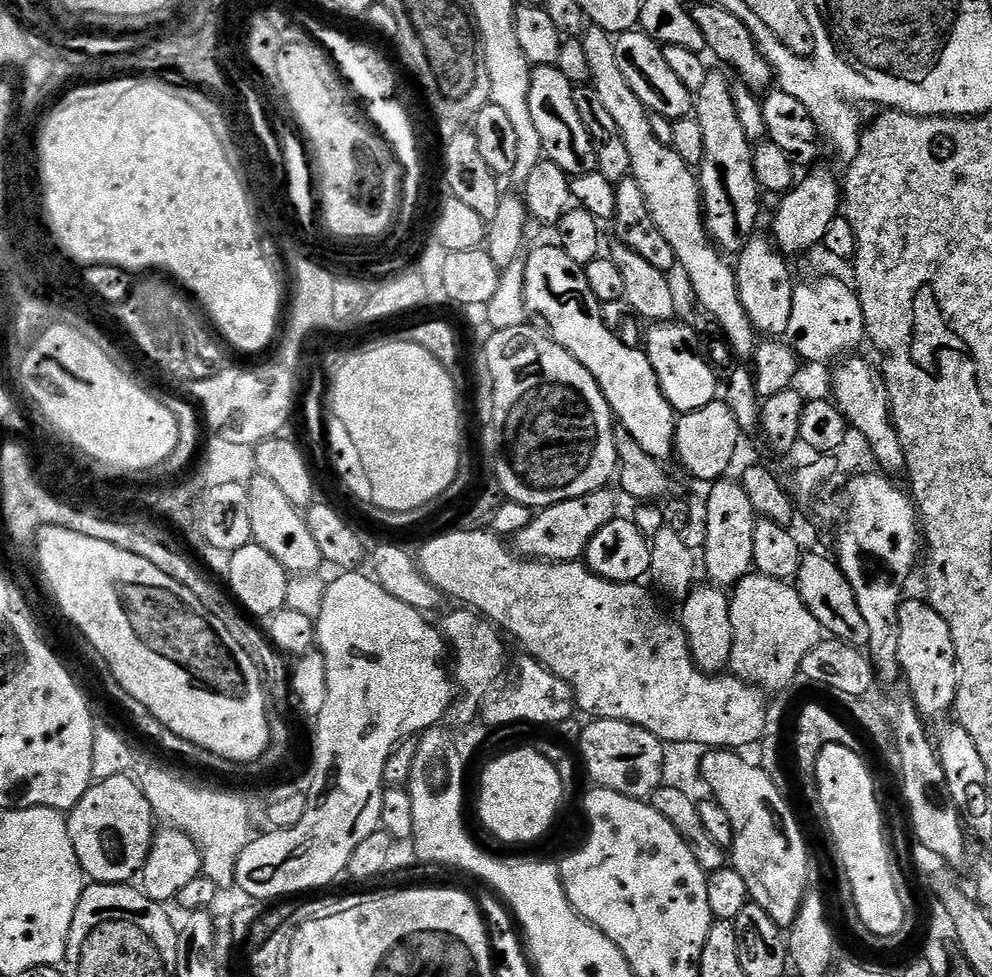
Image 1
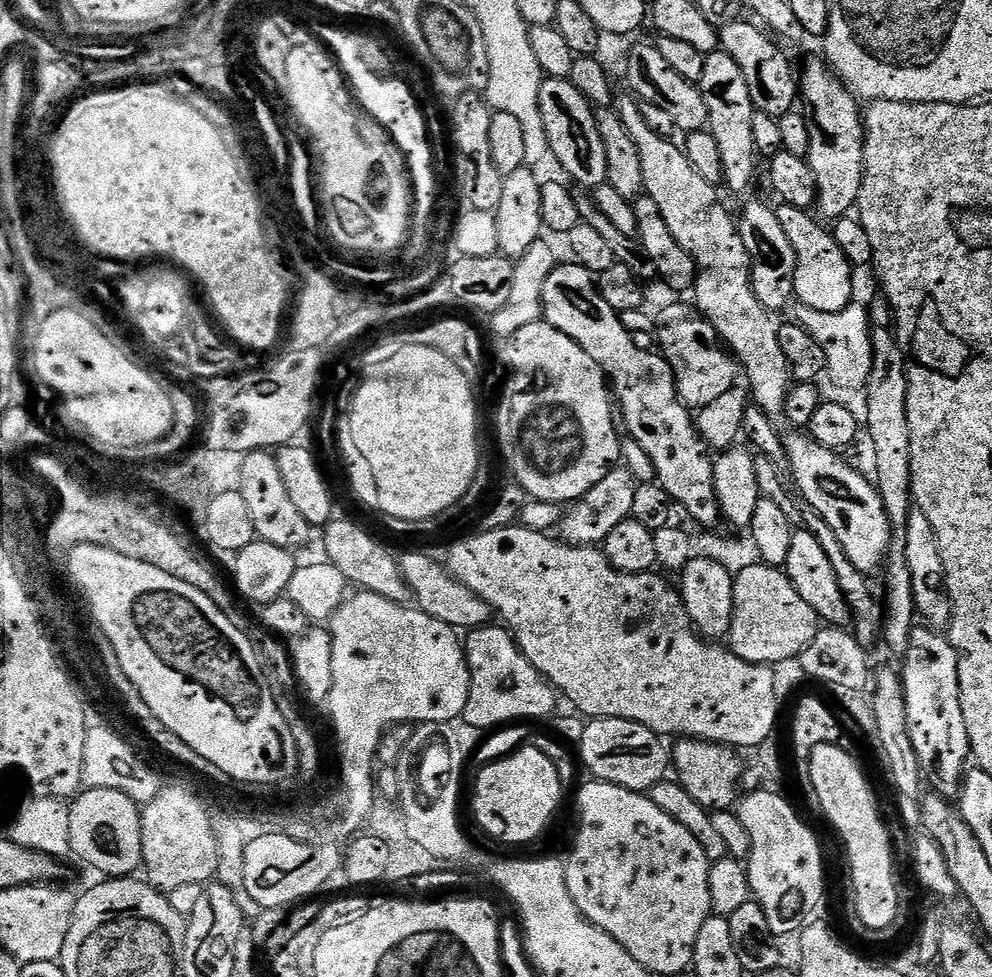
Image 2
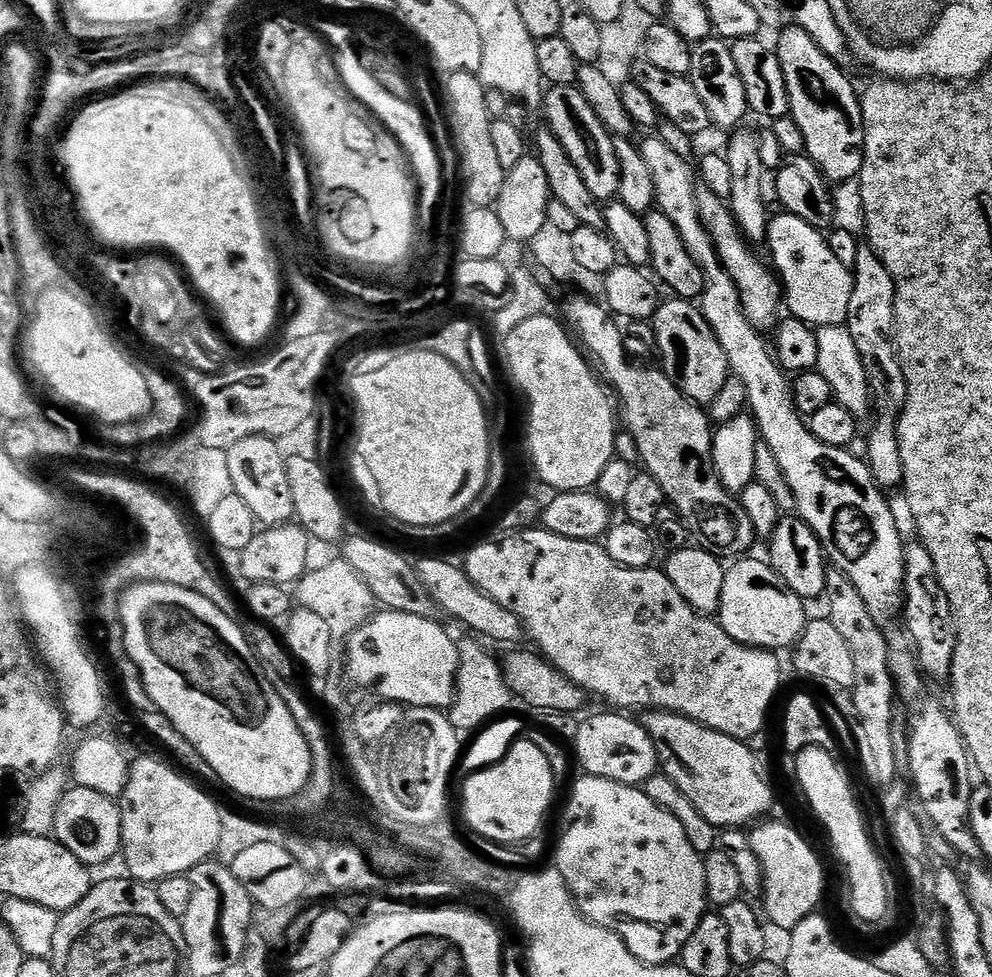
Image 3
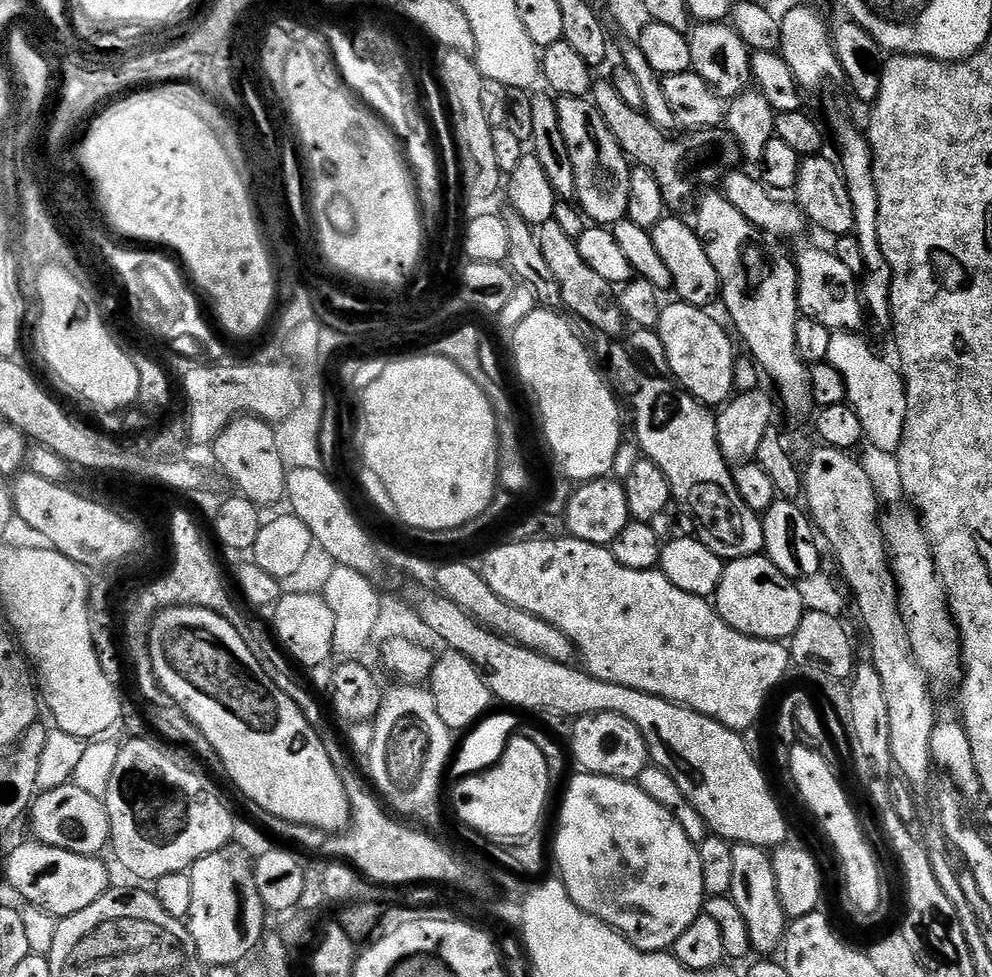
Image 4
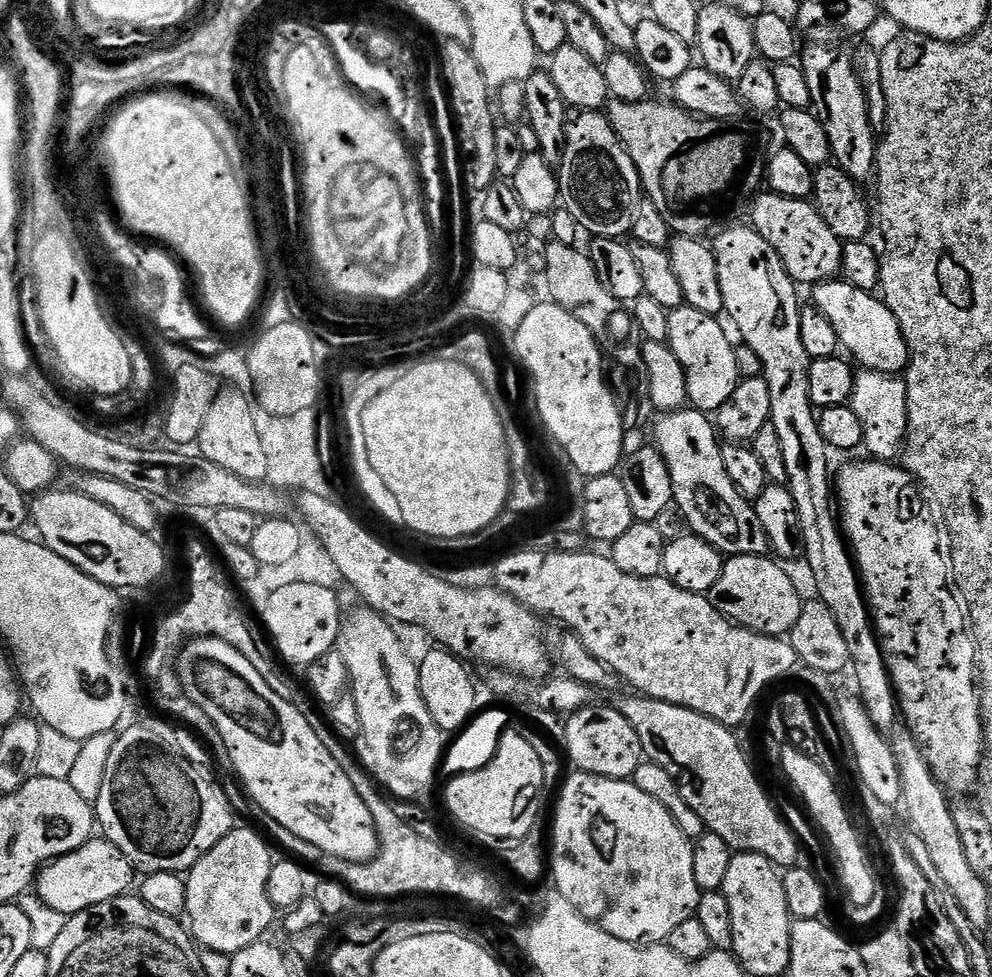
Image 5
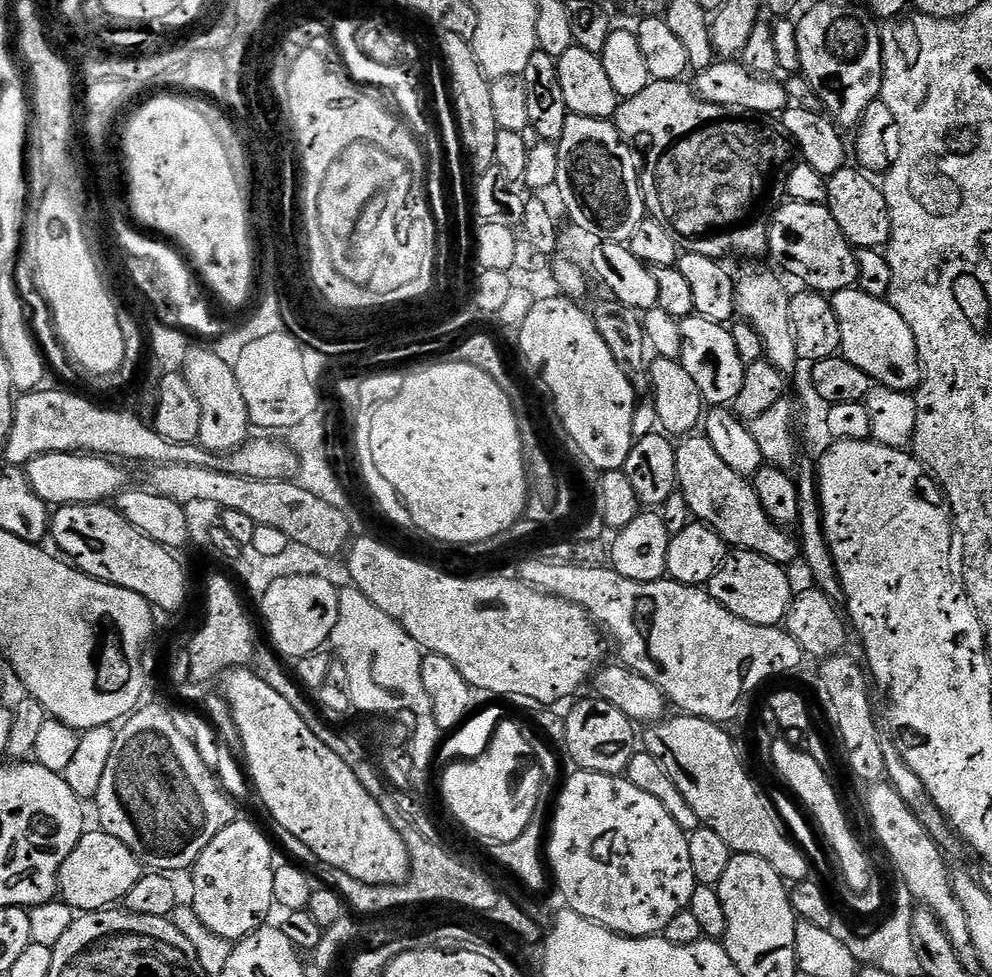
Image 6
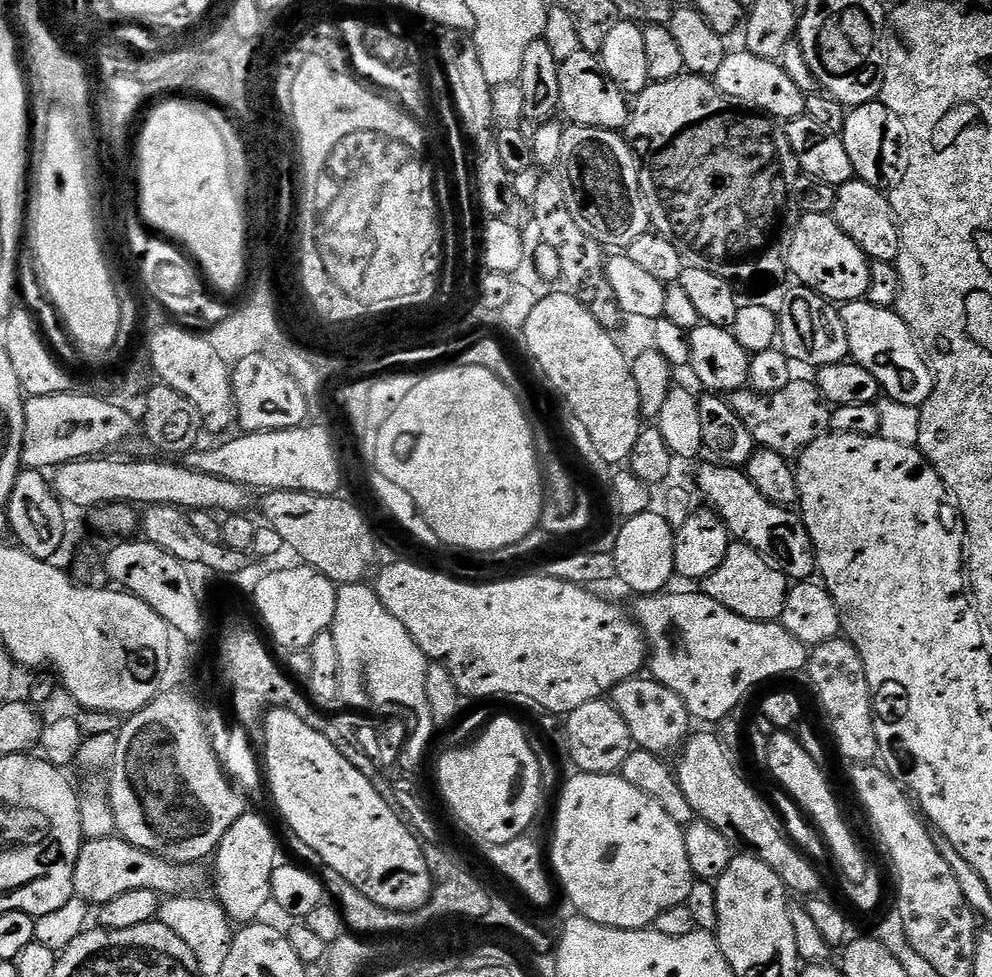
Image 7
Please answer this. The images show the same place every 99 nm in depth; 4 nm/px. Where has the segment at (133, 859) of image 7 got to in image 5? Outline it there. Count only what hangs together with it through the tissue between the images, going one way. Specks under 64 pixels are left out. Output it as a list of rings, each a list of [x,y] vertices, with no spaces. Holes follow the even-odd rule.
[[[93,838],[78,850],[43,865],[34,881],[34,892],[50,909],[69,917],[90,910],[90,906],[110,902],[110,898],[125,895],[131,889],[128,887],[132,884],[132,872],[134,866],[118,846],[103,838]]]

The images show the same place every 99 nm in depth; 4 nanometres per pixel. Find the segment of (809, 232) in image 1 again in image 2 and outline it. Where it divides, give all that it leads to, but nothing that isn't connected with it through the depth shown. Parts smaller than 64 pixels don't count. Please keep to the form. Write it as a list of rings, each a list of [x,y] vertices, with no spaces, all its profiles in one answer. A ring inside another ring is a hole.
[[[821,64],[805,66],[804,77],[801,75],[798,80],[798,96],[802,104],[804,100],[802,115],[810,134],[810,150],[806,159],[816,183],[814,208],[828,222],[835,222],[847,217],[860,197],[860,183],[864,177],[864,130],[861,109],[856,109],[857,97]]]

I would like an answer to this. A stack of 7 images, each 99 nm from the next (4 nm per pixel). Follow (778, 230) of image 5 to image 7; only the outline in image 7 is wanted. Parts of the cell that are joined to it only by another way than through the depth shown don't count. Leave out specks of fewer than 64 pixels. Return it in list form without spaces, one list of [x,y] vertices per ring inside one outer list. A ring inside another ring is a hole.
[[[803,214],[799,217],[792,237],[786,240],[786,259],[789,273],[797,276],[803,287],[814,290],[837,306],[863,300],[870,286],[868,255],[836,225],[831,215]]]

